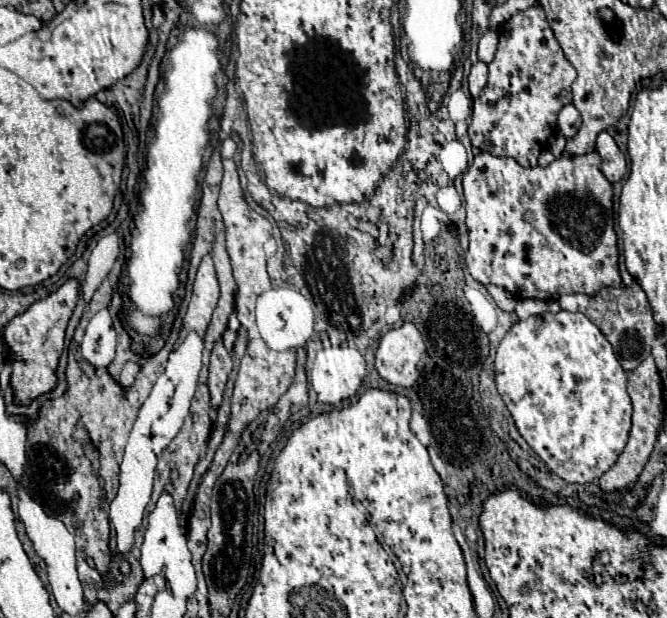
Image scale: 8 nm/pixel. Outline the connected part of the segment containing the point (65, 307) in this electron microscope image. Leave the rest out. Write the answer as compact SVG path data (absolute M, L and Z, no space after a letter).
M68 279L46 299L36 301L26 313L14 317L4 329L4 341L8 353L14 353L12 363L12 385L18 403L30 403L34 397L48 393L56 385L56 365L64 349L64 331L68 319L78 303L78 279Z

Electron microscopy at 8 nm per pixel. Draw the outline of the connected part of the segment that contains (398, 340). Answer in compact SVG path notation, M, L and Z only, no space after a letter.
M412 323L390 329L376 349L376 371L384 381L412 387L420 375L422 361L429 360L426 343Z

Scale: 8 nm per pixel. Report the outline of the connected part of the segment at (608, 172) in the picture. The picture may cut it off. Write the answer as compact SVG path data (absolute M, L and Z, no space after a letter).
M602 131L596 139L596 151L602 157L602 173L606 175L606 179L610 183L618 183L622 181L622 177L626 175L626 159L622 155L622 151L618 149L616 141Z

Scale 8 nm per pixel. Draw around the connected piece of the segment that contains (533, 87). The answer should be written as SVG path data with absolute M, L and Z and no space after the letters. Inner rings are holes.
M530 7L526 11L514 13L498 31L498 51L496 59L488 65L488 83L484 87L484 93L474 101L474 113L470 123L470 139L472 145L480 151L488 151L496 157L512 157L522 167L534 167L538 165L538 155L548 145L550 137L556 129L558 113L564 105L572 101L572 83L576 79L574 67L564 59L564 53L560 51L560 43L554 37L552 27L546 21L542 7Z

